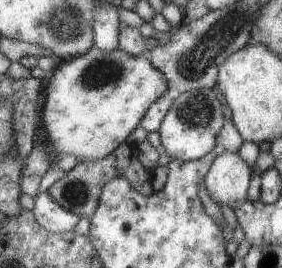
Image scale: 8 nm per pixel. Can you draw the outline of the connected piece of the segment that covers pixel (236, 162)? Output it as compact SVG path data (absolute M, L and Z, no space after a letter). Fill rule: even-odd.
M225 152L213 159L203 181L209 196L217 206L228 206L234 211L243 200L247 200L251 168L238 154Z

